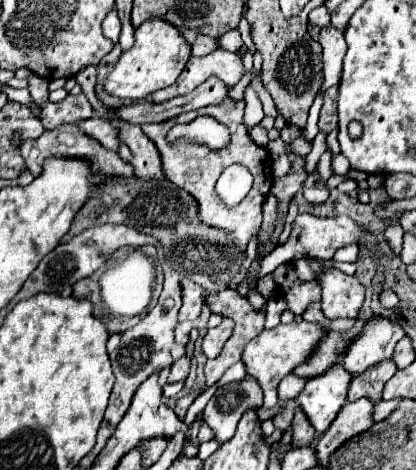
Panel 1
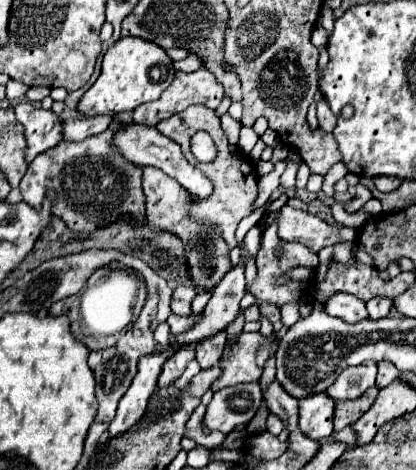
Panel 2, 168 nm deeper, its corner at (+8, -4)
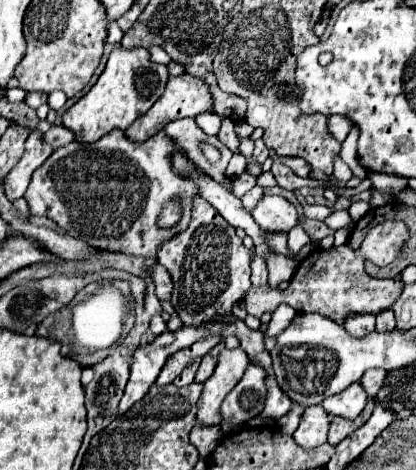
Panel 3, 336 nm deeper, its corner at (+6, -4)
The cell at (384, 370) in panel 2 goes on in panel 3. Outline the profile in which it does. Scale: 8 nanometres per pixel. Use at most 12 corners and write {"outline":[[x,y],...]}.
{"outline":[[368,369],[360,377],[360,385],[374,397],[386,379],[386,371]]}

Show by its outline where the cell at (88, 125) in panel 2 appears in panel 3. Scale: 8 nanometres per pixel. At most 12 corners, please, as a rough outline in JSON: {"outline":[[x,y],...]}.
{"outline":[[62,125],[50,127],[42,139],[52,145],[52,149],[64,147],[74,141]]}

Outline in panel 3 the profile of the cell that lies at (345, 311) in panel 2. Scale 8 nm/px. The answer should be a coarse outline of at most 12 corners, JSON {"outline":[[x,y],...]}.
{"outline":[[350,317],[344,329],[360,339],[374,331],[376,317]]}

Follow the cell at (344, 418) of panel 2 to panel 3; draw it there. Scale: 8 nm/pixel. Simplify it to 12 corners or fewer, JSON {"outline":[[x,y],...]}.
{"outline":[[374,401],[354,421],[332,417],[328,443],[338,445],[352,431],[362,427],[374,411]]}

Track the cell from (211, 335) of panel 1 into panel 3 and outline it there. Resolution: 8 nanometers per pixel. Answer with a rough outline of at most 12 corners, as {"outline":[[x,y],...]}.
{"outline":[[224,343],[216,345],[202,357],[196,383],[204,383],[216,367]]}

